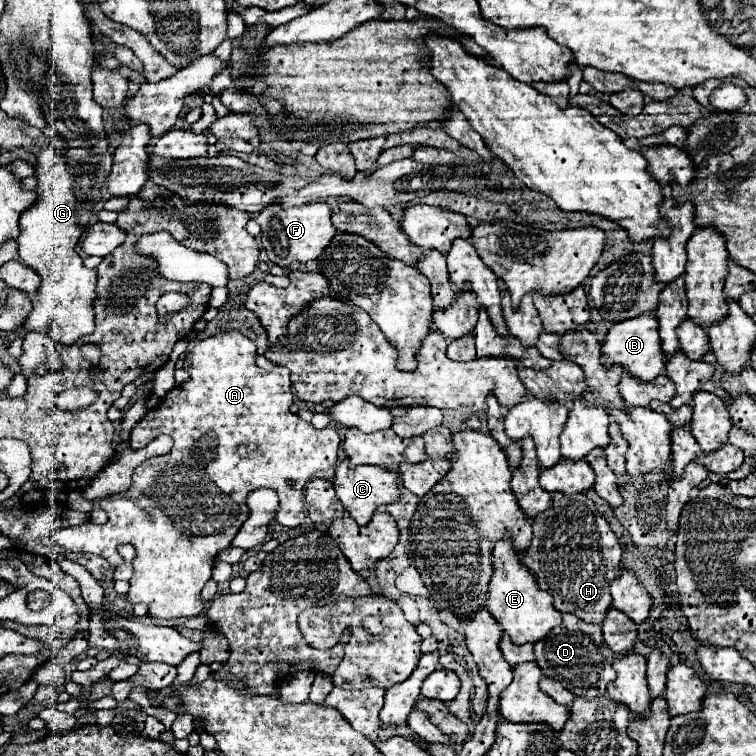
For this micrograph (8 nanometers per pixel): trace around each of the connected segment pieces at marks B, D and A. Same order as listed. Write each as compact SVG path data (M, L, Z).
M641 315L629 321L621 321L615 323L609 333L607 339L601 347L601 361L603 365L621 365L631 377L649 383L653 381L657 375L665 373L665 359L661 353L661 339L657 333L657 319L653 315Z
M563 613L561 627L553 629L545 639L535 643L535 657L543 675L563 683L575 697L595 699L603 695L607 685L617 677L613 669L615 653L605 645L601 627L595 623L585 623L571 613Z
M225 331L199 341L191 349L183 367L185 371L189 371L191 381L173 387L155 409L147 411L143 421L139 421L131 431L129 445L133 449L147 447L157 435L165 433L173 437L173 449L193 451L193 463L173 465L165 473L157 475L153 485L147 485L147 479L143 479L145 465L137 467L129 491L99 501L99 507L109 513L109 521L105 525L71 527L65 539L61 539L61 535L55 535L55 541L61 547L75 553L101 555L111 565L121 565L123 561L123 557L117 553L119 545L123 543L133 545L134 574L133 582L126 594L127 601L131 605L145 603L149 607L147 615L157 619L195 617L203 611L203 601L199 599L199 593L203 585L211 579L217 553L231 545L231 539L245 523L249 515L245 501L253 489L259 487L275 489L281 501L277 511L277 521L283 527L299 527L305 519L303 487L317 471L335 467L337 449L341 443L335 423L329 423L325 429L315 429L311 423L303 421L299 415L289 411L289 405L293 401L289 369L287 367L277 367L273 371L259 369L255 365L253 341L241 335L239 331Z

